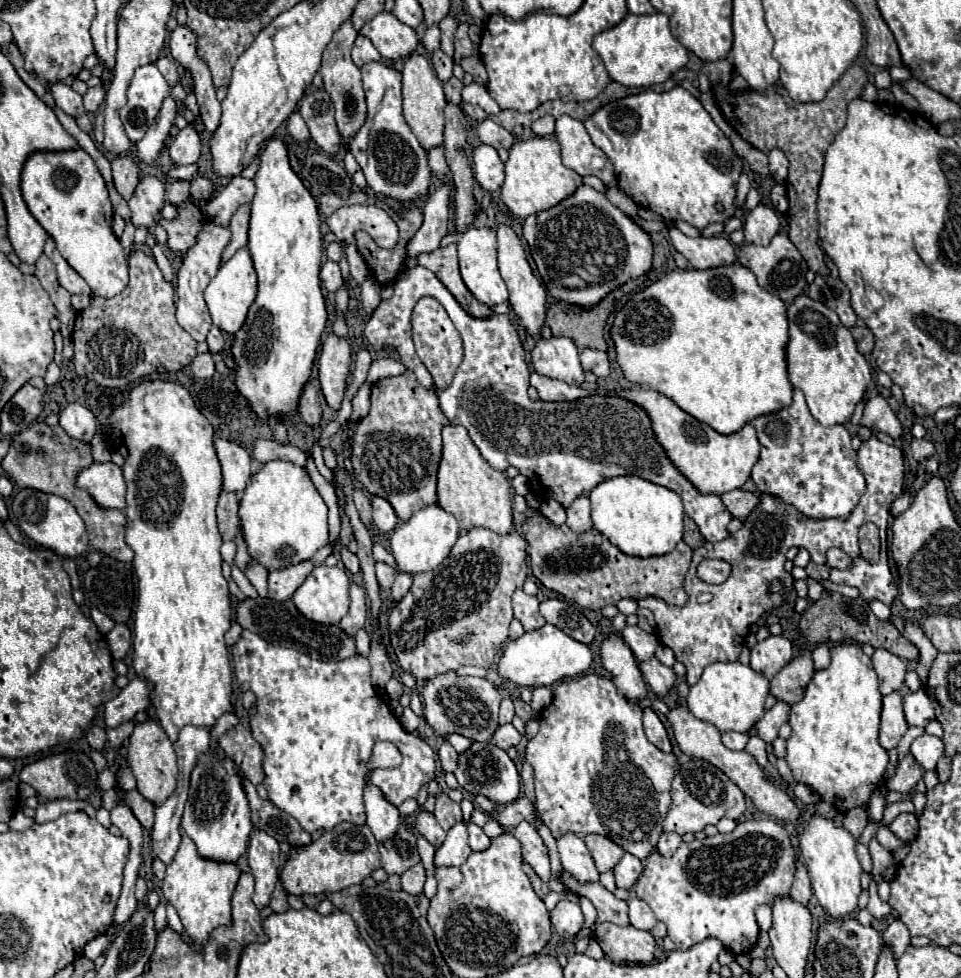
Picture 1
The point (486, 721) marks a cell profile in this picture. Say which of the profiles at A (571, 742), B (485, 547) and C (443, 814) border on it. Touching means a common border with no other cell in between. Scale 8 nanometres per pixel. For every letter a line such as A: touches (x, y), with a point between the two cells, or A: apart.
A: apart
B: touches (440, 674)
C: apart

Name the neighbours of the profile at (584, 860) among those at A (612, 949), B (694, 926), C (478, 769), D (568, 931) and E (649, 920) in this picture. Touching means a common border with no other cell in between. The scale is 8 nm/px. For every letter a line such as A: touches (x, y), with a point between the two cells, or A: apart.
A: apart
B: apart
C: apart
D: apart
E: apart

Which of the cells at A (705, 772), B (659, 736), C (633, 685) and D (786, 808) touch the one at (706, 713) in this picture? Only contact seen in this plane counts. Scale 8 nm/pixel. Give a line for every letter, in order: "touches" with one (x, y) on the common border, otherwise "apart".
A: apart
B: apart
C: apart
D: touches (702, 719)

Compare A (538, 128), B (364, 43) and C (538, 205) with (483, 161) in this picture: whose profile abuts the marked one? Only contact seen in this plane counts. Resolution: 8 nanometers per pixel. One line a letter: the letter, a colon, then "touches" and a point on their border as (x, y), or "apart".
A: apart
B: apart
C: touches (504, 176)

